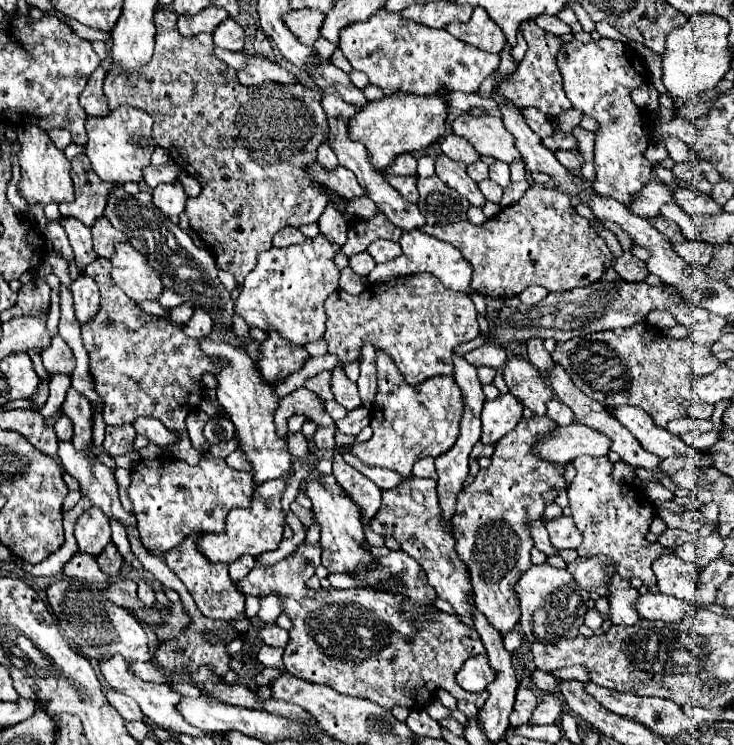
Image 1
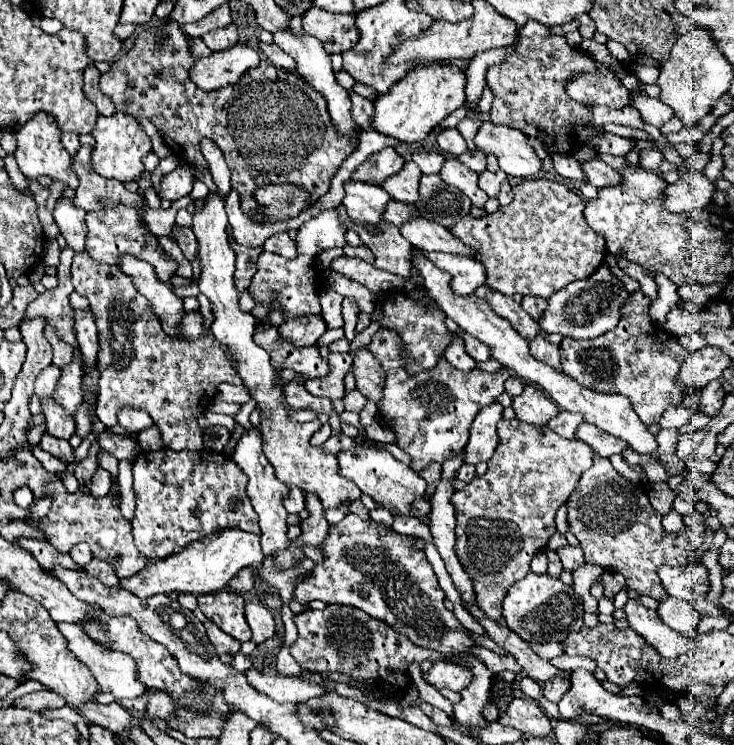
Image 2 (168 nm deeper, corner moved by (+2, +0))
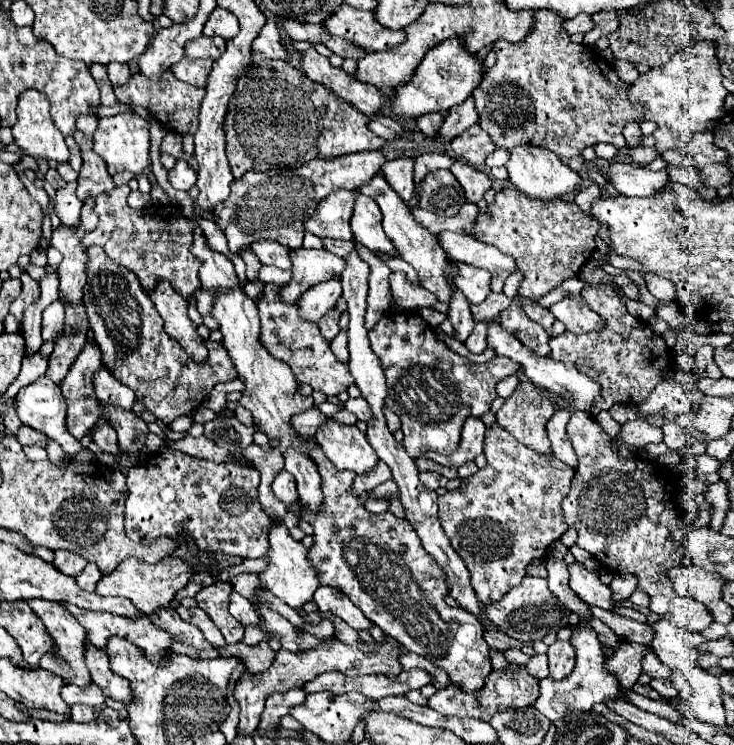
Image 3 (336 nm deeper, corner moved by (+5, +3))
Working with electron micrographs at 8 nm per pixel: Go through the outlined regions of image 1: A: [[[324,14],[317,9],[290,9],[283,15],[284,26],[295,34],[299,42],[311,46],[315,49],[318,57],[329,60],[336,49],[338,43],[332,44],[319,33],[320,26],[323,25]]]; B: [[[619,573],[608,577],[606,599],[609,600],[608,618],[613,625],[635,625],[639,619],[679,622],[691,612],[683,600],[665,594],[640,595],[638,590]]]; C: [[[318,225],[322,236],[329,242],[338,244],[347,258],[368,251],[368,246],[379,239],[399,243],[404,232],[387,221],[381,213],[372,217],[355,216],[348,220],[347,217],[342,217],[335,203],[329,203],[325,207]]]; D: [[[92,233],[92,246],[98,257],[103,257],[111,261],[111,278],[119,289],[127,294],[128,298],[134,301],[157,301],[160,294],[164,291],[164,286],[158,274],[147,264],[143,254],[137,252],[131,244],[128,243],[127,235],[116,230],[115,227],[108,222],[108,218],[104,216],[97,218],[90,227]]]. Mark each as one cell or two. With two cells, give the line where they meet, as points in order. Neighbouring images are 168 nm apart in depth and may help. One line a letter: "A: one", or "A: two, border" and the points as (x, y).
A: one
B: two, border (640, 595), (631, 604), (640, 618)
C: two, border (349, 220), (346, 226), (345, 240), (339, 246)
D: two, border (127, 241), (118, 241), (113, 246), (110, 258)

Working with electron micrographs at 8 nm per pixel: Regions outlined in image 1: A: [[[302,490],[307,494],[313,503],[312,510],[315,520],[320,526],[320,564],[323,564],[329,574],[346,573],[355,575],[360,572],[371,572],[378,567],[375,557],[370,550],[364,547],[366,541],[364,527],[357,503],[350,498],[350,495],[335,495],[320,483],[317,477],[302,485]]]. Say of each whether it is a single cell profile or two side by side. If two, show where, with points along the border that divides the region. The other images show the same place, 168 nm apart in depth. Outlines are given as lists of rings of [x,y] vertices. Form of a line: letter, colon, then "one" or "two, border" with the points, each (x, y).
A: one

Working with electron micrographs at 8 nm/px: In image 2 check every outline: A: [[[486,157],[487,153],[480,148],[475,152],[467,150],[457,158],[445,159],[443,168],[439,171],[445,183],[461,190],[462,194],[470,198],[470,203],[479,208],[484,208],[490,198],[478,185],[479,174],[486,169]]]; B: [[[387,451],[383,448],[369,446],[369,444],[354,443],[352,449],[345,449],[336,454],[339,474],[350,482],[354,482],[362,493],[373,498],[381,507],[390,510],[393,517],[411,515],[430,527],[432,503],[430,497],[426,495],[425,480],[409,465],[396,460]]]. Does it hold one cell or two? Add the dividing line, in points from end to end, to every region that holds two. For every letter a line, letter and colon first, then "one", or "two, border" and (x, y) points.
A: two, border (457, 159), (468, 167), (478, 174)
B: two, border (426, 495), (417, 497), (409, 505), (410, 514)

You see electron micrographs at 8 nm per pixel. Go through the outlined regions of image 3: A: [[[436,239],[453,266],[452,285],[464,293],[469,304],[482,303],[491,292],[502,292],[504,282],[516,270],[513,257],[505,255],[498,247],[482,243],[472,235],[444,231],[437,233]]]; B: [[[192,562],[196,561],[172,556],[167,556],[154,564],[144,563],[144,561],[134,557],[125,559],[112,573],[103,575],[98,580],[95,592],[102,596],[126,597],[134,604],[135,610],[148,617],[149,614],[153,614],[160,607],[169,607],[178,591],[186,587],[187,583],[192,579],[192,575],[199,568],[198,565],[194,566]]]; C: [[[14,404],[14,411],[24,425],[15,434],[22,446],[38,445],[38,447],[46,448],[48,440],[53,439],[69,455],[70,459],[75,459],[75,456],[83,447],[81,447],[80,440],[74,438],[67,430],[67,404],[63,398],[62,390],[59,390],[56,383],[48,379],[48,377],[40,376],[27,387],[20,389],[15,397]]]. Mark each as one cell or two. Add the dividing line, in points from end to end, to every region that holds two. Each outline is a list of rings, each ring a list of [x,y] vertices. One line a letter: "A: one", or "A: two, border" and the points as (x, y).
A: two, border (450, 261), (455, 259), (485, 268), (490, 273), (489, 289), (491, 291)
B: one
C: two, border (24, 426), (31, 426), (49, 438)

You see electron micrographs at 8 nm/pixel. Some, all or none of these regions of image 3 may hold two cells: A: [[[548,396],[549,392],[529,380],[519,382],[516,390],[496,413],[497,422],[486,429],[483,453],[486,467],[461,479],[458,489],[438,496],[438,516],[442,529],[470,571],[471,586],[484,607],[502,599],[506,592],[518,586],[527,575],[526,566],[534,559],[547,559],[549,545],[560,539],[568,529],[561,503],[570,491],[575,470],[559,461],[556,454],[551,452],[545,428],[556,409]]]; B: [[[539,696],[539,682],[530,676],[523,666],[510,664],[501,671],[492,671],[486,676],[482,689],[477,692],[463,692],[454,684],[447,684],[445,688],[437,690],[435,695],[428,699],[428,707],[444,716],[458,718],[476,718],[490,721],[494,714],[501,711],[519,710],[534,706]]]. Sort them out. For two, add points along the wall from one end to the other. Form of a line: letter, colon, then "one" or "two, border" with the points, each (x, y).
A: two, border (497, 421), (520, 442), (533, 450), (539, 453), (551, 452)
B: one

